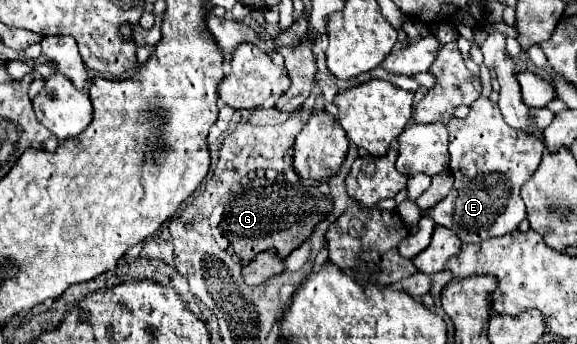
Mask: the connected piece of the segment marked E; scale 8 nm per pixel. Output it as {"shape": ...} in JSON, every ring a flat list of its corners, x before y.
{"shape":[[483,96,469,106,465,120,451,118,447,128,455,184,445,200,423,214,431,216,435,224,453,230,463,242,483,242,517,230,519,222,525,220,525,204,519,190,541,162,545,148,541,138,509,128,499,106]]}

